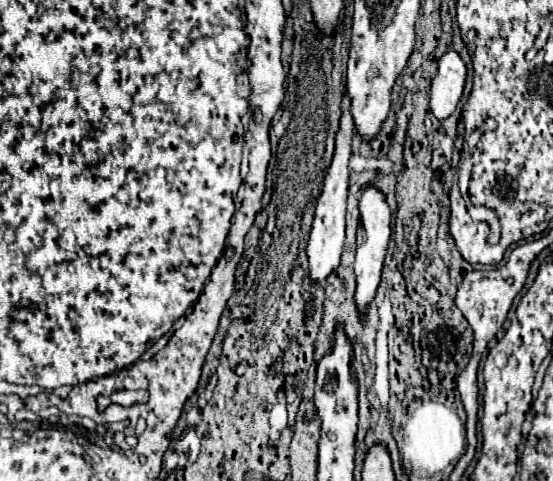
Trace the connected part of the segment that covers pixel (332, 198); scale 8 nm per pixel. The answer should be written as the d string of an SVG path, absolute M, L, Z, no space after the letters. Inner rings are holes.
M350 103L348 107L342 111L340 117L340 131L336 137L336 153L330 165L330 171L324 179L324 189L318 197L316 203L316 215L314 215L314 223L312 223L312 231L310 231L310 241L308 241L308 277L314 283L324 283L326 277L340 265L340 255L342 255L342 247L344 247L344 213L346 213L346 195L348 195L348 159L350 159L350 139L354 131L354 123L350 117Z

